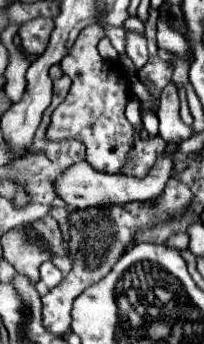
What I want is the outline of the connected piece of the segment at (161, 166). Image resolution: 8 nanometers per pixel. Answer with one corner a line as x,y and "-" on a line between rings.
161,153
157,155
157,161
153,165
153,169
145,175
145,177
129,177
129,175
109,175
103,171
95,171
87,161
75,163
67,169
63,169
53,187
57,197
61,197
69,207
73,209
83,209
89,205
105,205
105,203
127,203
127,201
145,201
145,199
153,199
157,197
167,179
171,177
173,171
173,153

